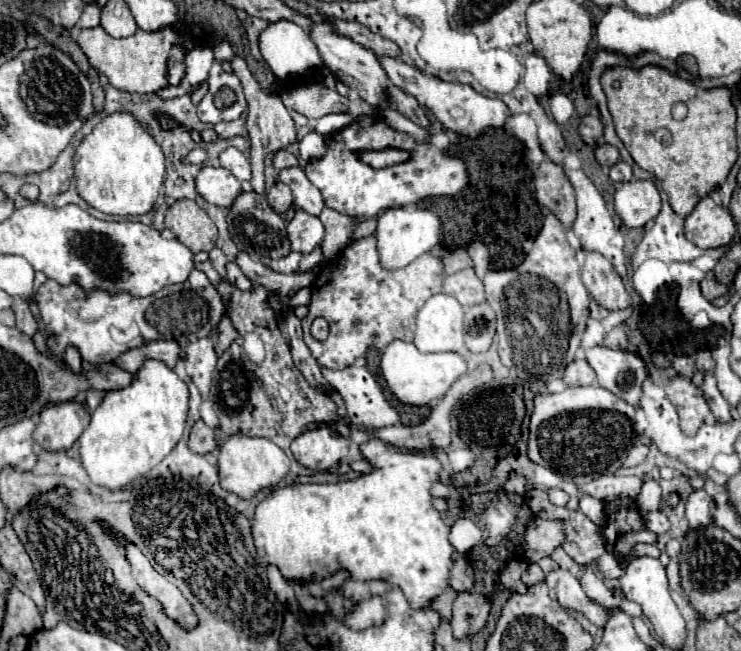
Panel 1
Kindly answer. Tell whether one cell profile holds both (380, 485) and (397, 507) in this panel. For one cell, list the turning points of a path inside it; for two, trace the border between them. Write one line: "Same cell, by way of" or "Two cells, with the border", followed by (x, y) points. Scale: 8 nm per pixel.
Same cell, by way of (387, 498)

